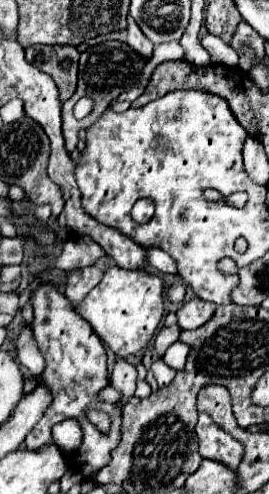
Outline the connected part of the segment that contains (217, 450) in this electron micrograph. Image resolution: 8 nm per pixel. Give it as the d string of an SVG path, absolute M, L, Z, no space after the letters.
M200 413L196 425L196 437L200 443L202 457L216 459L228 467L238 467L244 453L242 445L234 437L224 433L224 429L220 429L206 413Z

